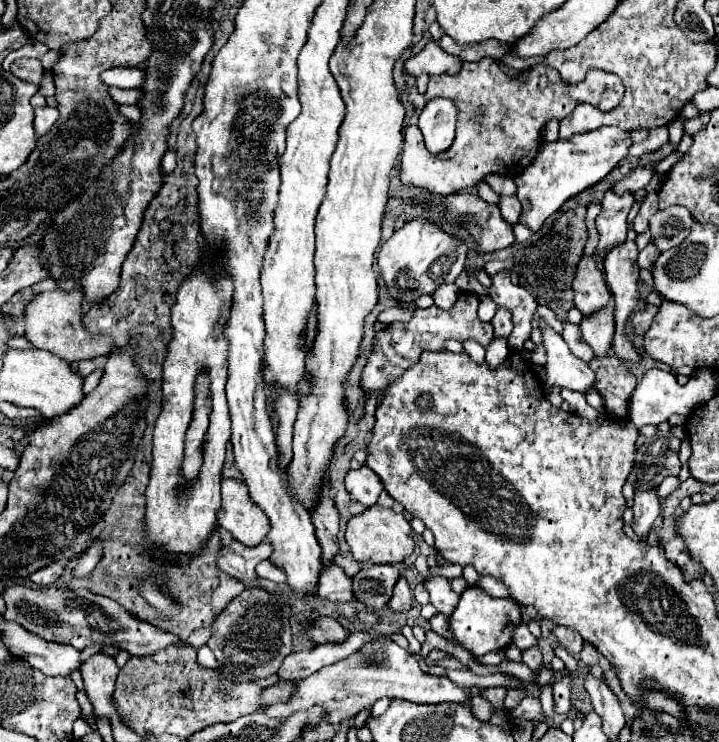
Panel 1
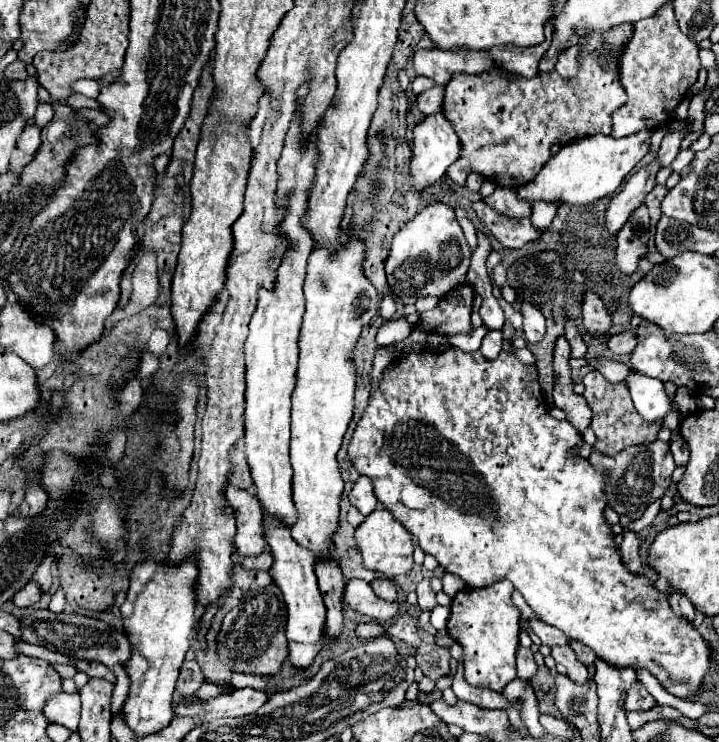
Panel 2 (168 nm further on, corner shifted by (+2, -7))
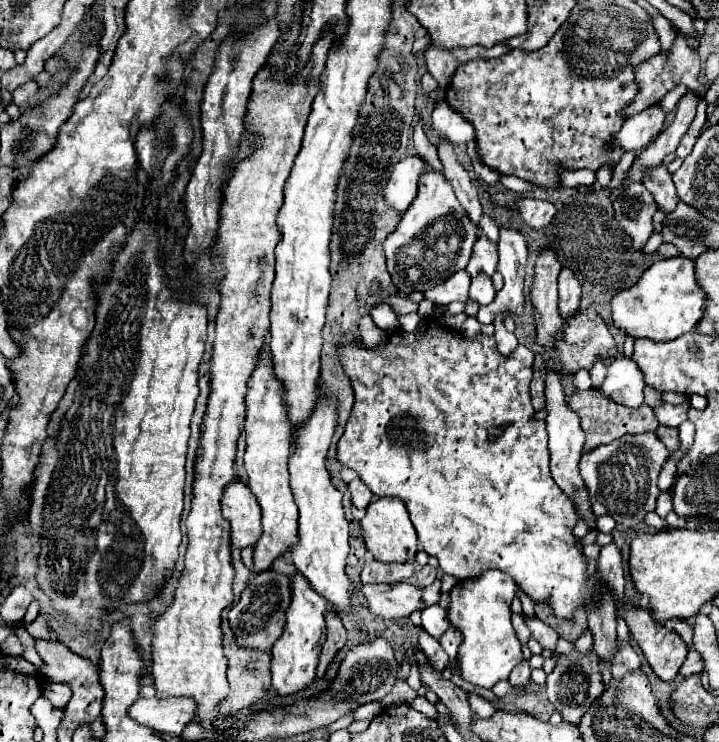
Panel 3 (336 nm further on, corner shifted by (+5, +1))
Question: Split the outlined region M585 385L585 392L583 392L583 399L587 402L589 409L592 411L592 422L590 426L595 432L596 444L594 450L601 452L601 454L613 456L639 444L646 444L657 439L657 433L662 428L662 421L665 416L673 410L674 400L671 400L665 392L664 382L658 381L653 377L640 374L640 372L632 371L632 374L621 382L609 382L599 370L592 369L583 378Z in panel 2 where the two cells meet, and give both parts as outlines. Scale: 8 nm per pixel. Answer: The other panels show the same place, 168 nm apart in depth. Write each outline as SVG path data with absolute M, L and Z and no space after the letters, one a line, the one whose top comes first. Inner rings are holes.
M592 369L583 378L583 384L585 385L585 392L583 392L582 397L592 411L590 426L595 432L597 440L594 450L604 455L613 456L625 450L625 448L630 448L630 446L658 440L657 433L662 428L662 422L649 424L641 419L641 416L635 410L629 388L624 381L609 382L599 370Z
M632 371L624 383L629 388L635 410L644 422L649 424L662 422L663 418L673 410L674 400L667 396L664 382Z

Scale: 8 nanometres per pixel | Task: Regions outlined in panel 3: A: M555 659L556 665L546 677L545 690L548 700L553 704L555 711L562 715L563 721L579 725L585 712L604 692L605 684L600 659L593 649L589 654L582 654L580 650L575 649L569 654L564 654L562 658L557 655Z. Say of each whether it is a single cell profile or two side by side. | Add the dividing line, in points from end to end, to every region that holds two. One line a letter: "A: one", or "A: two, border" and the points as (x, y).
A: one

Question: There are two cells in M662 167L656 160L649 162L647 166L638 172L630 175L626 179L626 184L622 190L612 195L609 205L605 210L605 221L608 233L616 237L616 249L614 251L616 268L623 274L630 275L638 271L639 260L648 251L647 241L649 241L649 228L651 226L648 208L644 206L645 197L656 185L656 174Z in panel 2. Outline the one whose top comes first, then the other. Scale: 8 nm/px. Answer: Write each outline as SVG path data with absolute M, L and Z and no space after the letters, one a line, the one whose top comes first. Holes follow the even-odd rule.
M656 160L626 179L622 190L612 195L609 205L605 210L605 221L608 233L616 237L619 230L623 229L634 210L644 205L645 197L656 185L656 174L662 167Z
M641 205L641 207L637 208L637 210L634 210L631 217L629 217L629 220L627 220L626 224L623 226L623 229L619 230L616 235L616 249L614 251L616 268L618 268L618 270L623 274L630 275L638 271L637 263L639 263L639 260L648 251L647 241L649 241L650 237L650 226L651 223L648 208Z

